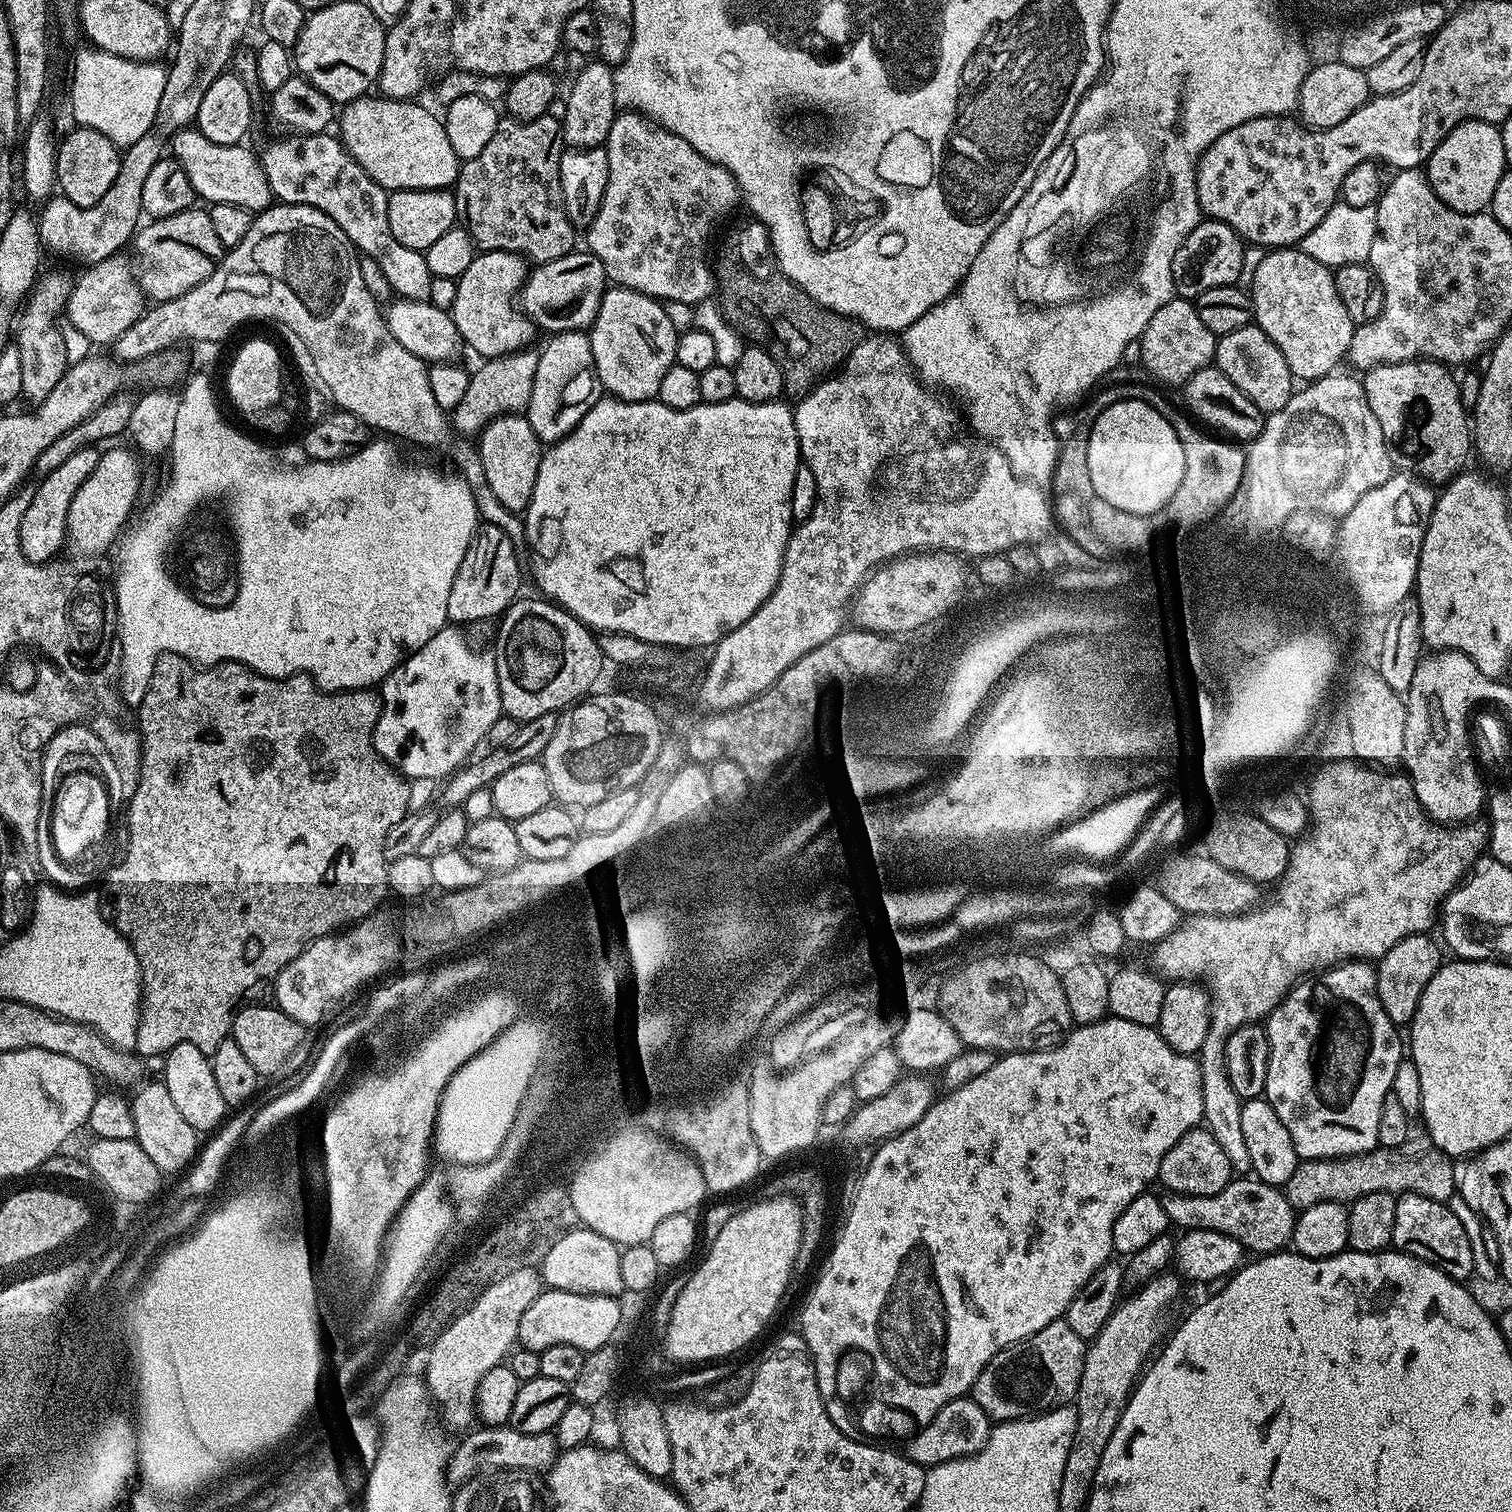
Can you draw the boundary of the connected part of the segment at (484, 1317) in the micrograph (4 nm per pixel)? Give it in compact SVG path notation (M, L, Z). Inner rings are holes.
M535 1267L514 1270L503 1275L497 1284L484 1288L475 1297L477 1300L473 1299L469 1303L468 1309L462 1314L464 1324L454 1321L456 1328L450 1326L452 1332L446 1330L442 1334L432 1357L433 1387L430 1391L431 1399L438 1405L439 1419L441 1416L452 1428L468 1430L473 1427L472 1419L478 1416L476 1391L486 1373L505 1363L504 1355L511 1350L512 1343L517 1343L522 1314L530 1310L534 1298L538 1298L541 1291L542 1284Z

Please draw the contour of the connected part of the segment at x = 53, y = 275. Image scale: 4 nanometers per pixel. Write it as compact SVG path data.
M47 272L37 279L14 328L14 342L22 354L23 399L31 402L44 400L46 394L50 394L50 390L62 382L62 374L70 366L57 321L68 307L74 280L64 272Z

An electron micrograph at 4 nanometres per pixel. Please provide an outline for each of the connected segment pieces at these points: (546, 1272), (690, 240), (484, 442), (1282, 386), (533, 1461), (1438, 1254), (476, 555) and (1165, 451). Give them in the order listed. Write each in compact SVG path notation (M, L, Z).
M578 1227L558 1236L539 1265L543 1283L553 1291L587 1296L619 1295L624 1289L621 1278L621 1249L592 1228Z
M639 110L617 111L614 122L610 126L606 147L610 174L606 182L606 194L602 194L602 202L598 206L598 212L594 214L592 223L586 229L586 235L588 235L587 251L592 252L600 259L604 267L604 275L613 285L653 296L655 300L667 302L669 305L689 304L689 306L695 306L709 299L716 288L716 277L713 265L710 263L710 252L708 256L708 239L715 234L716 227L735 210L736 203L738 205L741 203L742 193L735 178L721 164L710 162L702 154L698 154L694 150L694 146L690 146L690 142L686 142L686 138L674 134L669 128L656 123L655 120Z
M507 414L497 416L495 420L485 424L479 433L478 447L490 490L494 492L495 497L506 510L517 514L523 513L530 502L530 494L534 494L534 478L538 478L538 466L542 455L542 442L534 434L527 415Z
M1255 323L1247 324L1219 337L1216 342L1214 364L1222 370L1222 374L1226 374L1226 378L1230 378L1230 382L1234 382L1234 386L1238 386L1238 390L1242 390L1242 394L1246 394L1246 398L1250 398L1250 402L1254 402L1254 406L1258 406L1265 414L1282 410L1286 402L1290 402L1294 391L1294 377L1290 366L1286 366L1286 358L1282 358L1282 350L1278 350L1278 346L1274 346L1272 339L1261 328L1257 328Z
M480 1426L480 1429L478 1428L465 1435L469 1436L465 1438L464 1445L457 1450L453 1460L451 1457L450 1463L447 1465L446 1476L453 1485L460 1484L475 1474L476 1467L484 1460L480 1448L496 1448L496 1468L500 1474L528 1474L524 1472L544 1474L556 1462L558 1441L552 1432L522 1434L511 1426Z
M1404 1194L1397 1199L1394 1210L1394 1234L1391 1247L1397 1252L1404 1252L1407 1256L1418 1258L1422 1262L1432 1264L1438 1270L1442 1270L1451 1280L1467 1281L1467 1276L1474 1273L1474 1253L1470 1250L1470 1238L1466 1238L1466 1229L1458 1218L1448 1209L1447 1203L1439 1200L1431 1200L1425 1196L1413 1196Z
M481 523L472 535L462 566L458 566L454 586L450 586L450 602L446 602L449 621L456 626L465 626L479 620L495 621L507 612L520 588L519 558L518 551L503 530L496 525Z
M1129 398L1127 400L1119 400L1110 405L1106 410L1095 413L1093 424L1090 424L1088 434L1088 465L1090 466L1090 482L1094 482L1094 490L1100 495L1101 501L1109 509L1117 512L1127 512L1129 517L1139 518L1148 516L1154 512L1159 512L1160 509L1166 507L1170 502L1170 498L1178 490L1178 486L1184 483L1184 471L1186 470L1186 458L1182 450L1182 442L1178 438L1178 434L1174 430L1174 426L1169 422L1167 415L1163 411L1159 412L1152 404L1147 404L1149 401L1144 398Z

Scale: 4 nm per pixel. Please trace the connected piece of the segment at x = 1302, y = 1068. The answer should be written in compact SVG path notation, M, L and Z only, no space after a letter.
M1353 958L1341 962L1311 978L1301 979L1293 984L1287 996L1277 1004L1274 1011L1266 1017L1266 1031L1268 1034L1268 1069L1266 1070L1266 1086L1263 1099L1274 1106L1274 1114L1282 1118L1282 1126L1290 1130L1290 1138L1294 1138L1294 1150L1300 1160L1338 1160L1348 1156L1360 1156L1364 1152L1371 1152L1378 1145L1378 1118L1382 1114L1382 1102L1392 1091L1394 1070L1398 1070L1401 1060L1406 1056L1406 1044L1400 1041L1401 1029L1382 1010L1382 1002L1378 998L1376 985L1376 969L1371 963L1360 958Z

